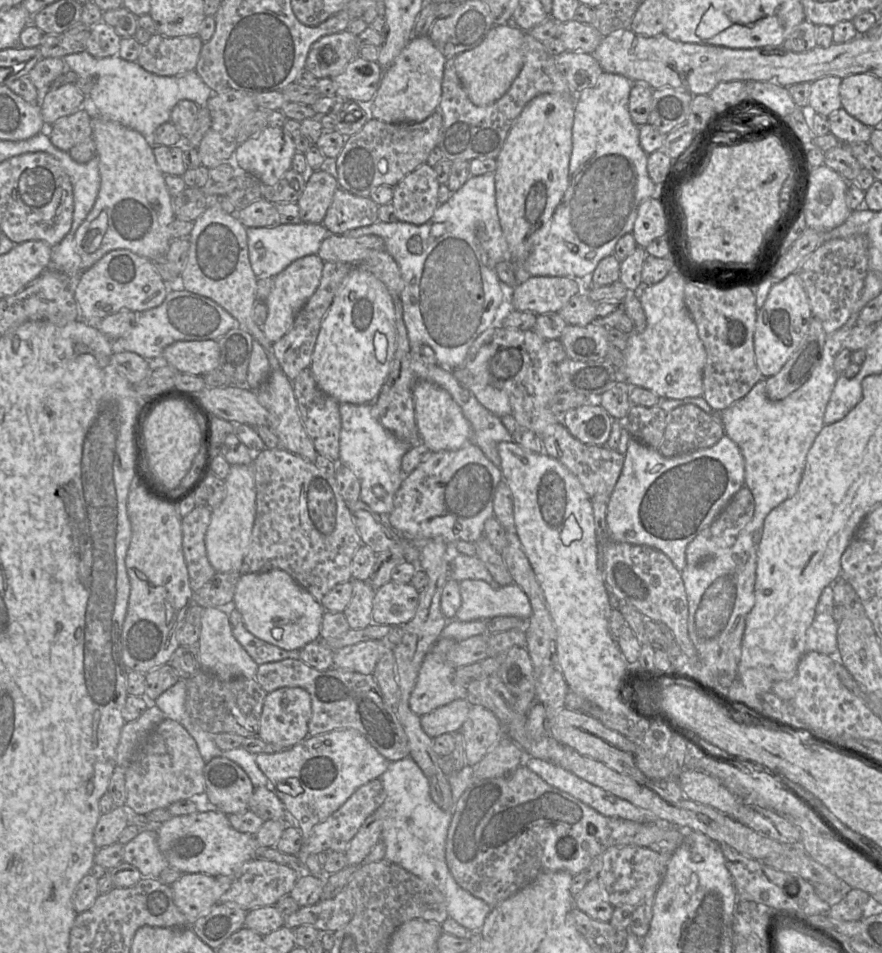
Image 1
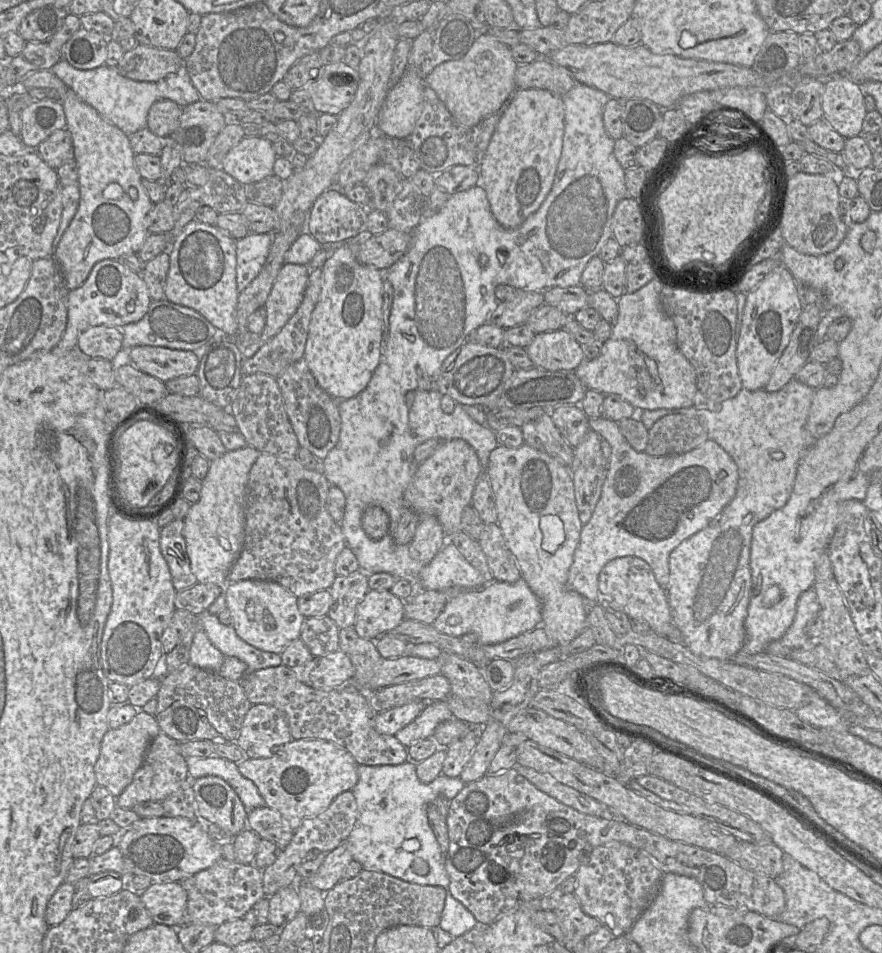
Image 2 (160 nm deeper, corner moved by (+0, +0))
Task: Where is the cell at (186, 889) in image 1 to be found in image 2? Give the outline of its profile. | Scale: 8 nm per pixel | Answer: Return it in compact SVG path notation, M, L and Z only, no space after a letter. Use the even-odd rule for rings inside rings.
M178 881L151 884L140 894L154 924L180 927L184 922L187 893Z

